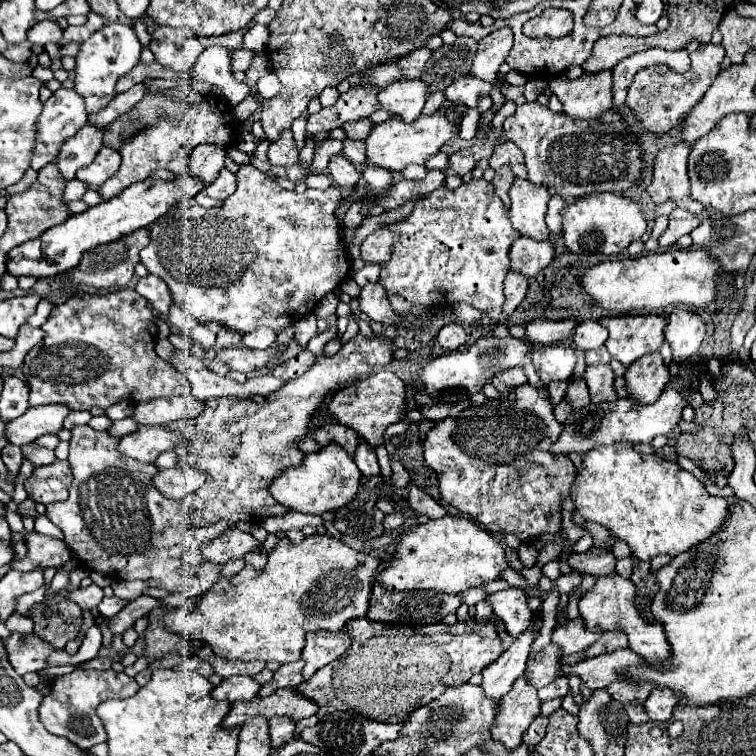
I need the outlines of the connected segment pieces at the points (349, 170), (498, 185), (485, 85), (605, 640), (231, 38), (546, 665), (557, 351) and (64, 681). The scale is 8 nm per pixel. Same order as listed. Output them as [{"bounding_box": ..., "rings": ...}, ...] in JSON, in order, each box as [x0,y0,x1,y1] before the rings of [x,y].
[{"bounding_box":[327,154,359,188],"rings":[[[341,154],[331,156],[327,168],[329,168],[333,184],[339,186],[339,188],[353,188],[359,182],[357,168],[345,156],[341,156]]]},{"bounding_box":[493,166,515,206],"rings":[[[501,166],[499,170],[495,170],[493,184],[495,184],[495,190],[497,190],[497,194],[505,206],[509,206],[509,188],[511,188],[513,180],[515,180],[515,176],[511,174],[509,166]]]},{"bounding_box":[445,76,501,108],"rings":[[[461,76],[459,80],[455,80],[451,86],[447,86],[445,90],[445,98],[447,100],[455,100],[455,102],[463,102],[469,108],[475,108],[475,98],[481,96],[489,96],[489,92],[493,87],[500,88],[501,82],[483,82],[479,78],[469,78],[469,76]]]},{"bounding_box":[585,630,627,658],"rings":[[[613,630],[613,632],[605,632],[593,646],[589,646],[585,650],[585,656],[593,658],[593,656],[607,654],[607,652],[619,650],[619,648],[627,648],[627,636],[621,630]]]},{"bounding_box":[199,30,247,48],"rings":[[[237,30],[235,34],[223,34],[223,36],[203,36],[199,38],[205,46],[209,44],[219,44],[219,46],[225,46],[225,48],[241,48],[241,40],[243,40],[243,34],[247,30]]]},{"bounding_box":[527,644,561,688],"rings":[[[549,644],[545,646],[539,656],[535,654],[535,658],[529,658],[527,662],[527,678],[535,688],[541,688],[549,682],[553,682],[559,676],[561,670],[561,654],[559,654],[559,646]]]},{"bounding_box":[533,344,577,386],"rings":[[[561,344],[541,346],[533,350],[533,366],[541,382],[547,386],[553,380],[569,380],[577,362],[575,350]]]},{"bounding_box":[39,670,137,750],"rings":[[[73,670],[71,674],[65,674],[65,678],[59,678],[51,684],[51,694],[45,696],[39,706],[39,720],[51,734],[71,740],[81,750],[89,750],[91,746],[107,740],[105,728],[99,716],[95,714],[97,706],[109,698],[129,698],[137,690],[137,682],[129,678],[125,672]]]}]

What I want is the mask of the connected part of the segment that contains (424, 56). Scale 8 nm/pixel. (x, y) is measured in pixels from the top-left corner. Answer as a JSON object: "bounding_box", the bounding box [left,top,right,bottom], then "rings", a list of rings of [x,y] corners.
{"bounding_box":[393,46,433,80],"rings":[[[423,46],[423,48],[413,50],[411,54],[407,54],[407,56],[403,56],[403,58],[397,58],[397,60],[393,60],[393,62],[401,64],[401,68],[403,68],[403,78],[413,80],[413,78],[421,78],[421,74],[423,74],[425,68],[427,68],[425,64],[427,64],[427,60],[431,58],[431,54],[433,54],[433,50],[429,50],[427,46]]]}

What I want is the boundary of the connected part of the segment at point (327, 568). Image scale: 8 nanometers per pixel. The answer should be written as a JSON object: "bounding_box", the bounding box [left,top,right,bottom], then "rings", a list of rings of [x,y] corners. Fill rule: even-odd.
{"bounding_box":[165,534,379,664],"rings":[[[311,534],[301,544],[293,544],[289,538],[283,538],[269,554],[269,562],[263,570],[257,572],[251,566],[245,566],[231,582],[219,580],[201,596],[197,608],[177,608],[175,614],[165,618],[165,624],[177,634],[209,644],[217,656],[229,660],[277,660],[279,664],[289,664],[299,660],[307,632],[315,632],[317,628],[341,632],[349,620],[363,618],[367,614],[371,584],[379,564],[379,558],[353,550],[341,540],[325,534]]]}

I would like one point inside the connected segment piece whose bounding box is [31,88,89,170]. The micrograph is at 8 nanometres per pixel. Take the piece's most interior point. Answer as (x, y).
(63, 114)

